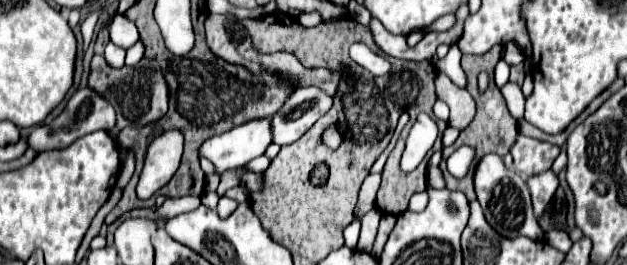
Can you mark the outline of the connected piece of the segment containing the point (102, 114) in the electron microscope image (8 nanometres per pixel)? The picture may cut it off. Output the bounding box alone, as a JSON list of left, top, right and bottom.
[28,87,116,153]

